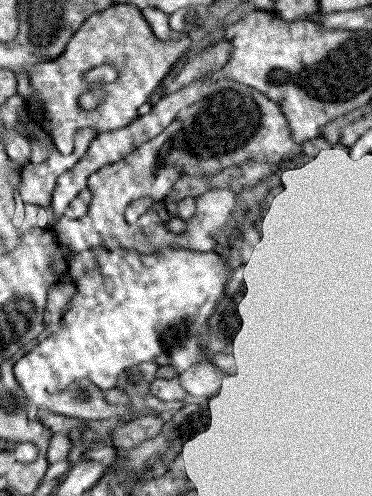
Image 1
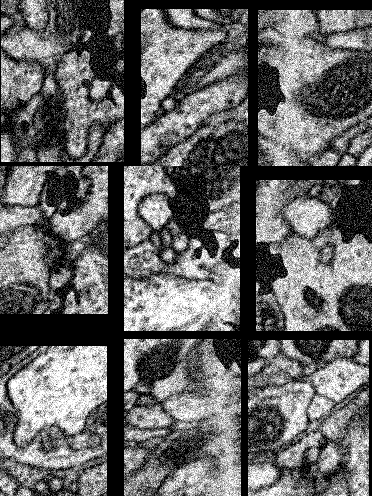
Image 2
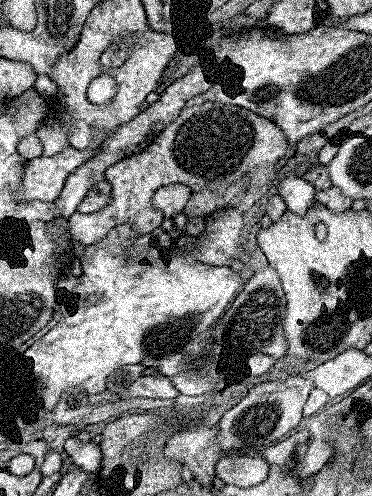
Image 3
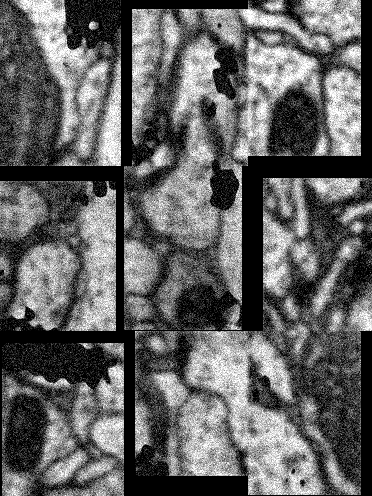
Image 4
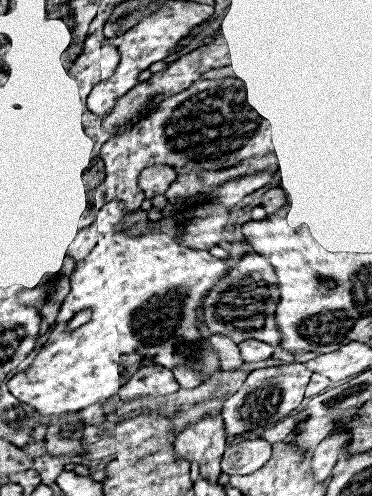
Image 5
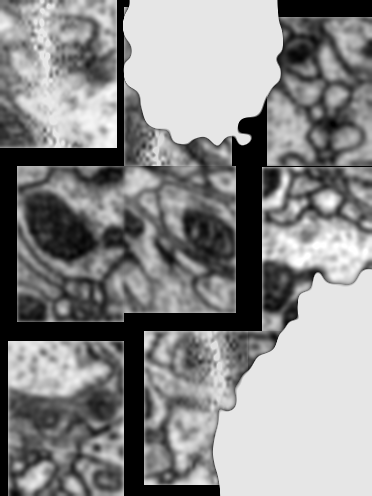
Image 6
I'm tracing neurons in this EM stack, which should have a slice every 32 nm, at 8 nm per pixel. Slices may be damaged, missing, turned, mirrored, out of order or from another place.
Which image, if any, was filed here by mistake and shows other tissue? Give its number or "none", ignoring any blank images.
4

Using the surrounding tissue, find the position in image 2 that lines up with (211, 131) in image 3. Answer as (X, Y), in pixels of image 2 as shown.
(225, 158)

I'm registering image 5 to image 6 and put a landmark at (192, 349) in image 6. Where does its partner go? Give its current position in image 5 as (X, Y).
(202, 349)

